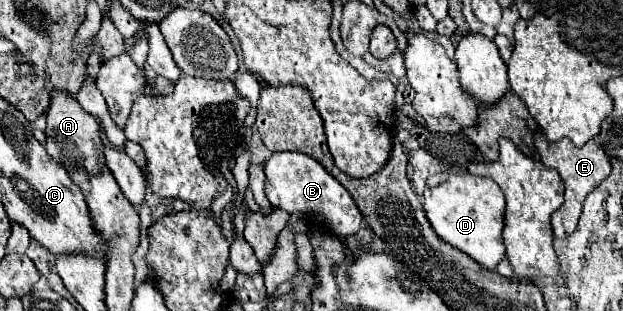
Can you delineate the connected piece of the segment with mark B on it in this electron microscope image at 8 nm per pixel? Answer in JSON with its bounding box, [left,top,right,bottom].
[264,152,364,236]

